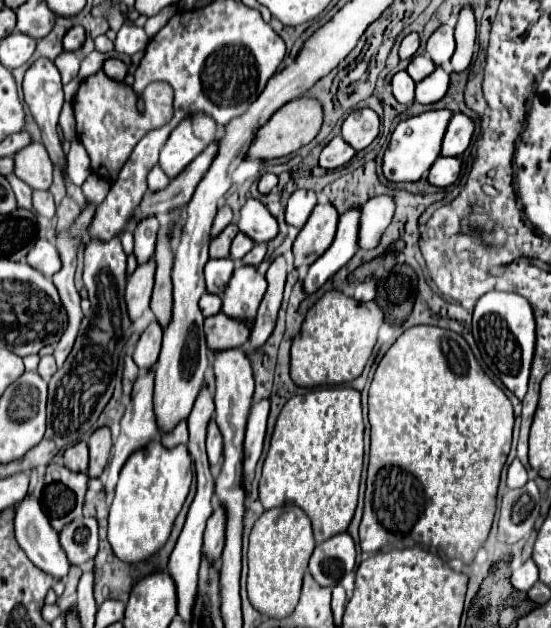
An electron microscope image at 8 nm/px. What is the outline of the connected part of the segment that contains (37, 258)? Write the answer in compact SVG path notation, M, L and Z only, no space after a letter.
M37 241L33 245L33 251L27 253L27 263L41 271L45 277L53 277L53 273L59 269L59 253L57 247L51 241Z

